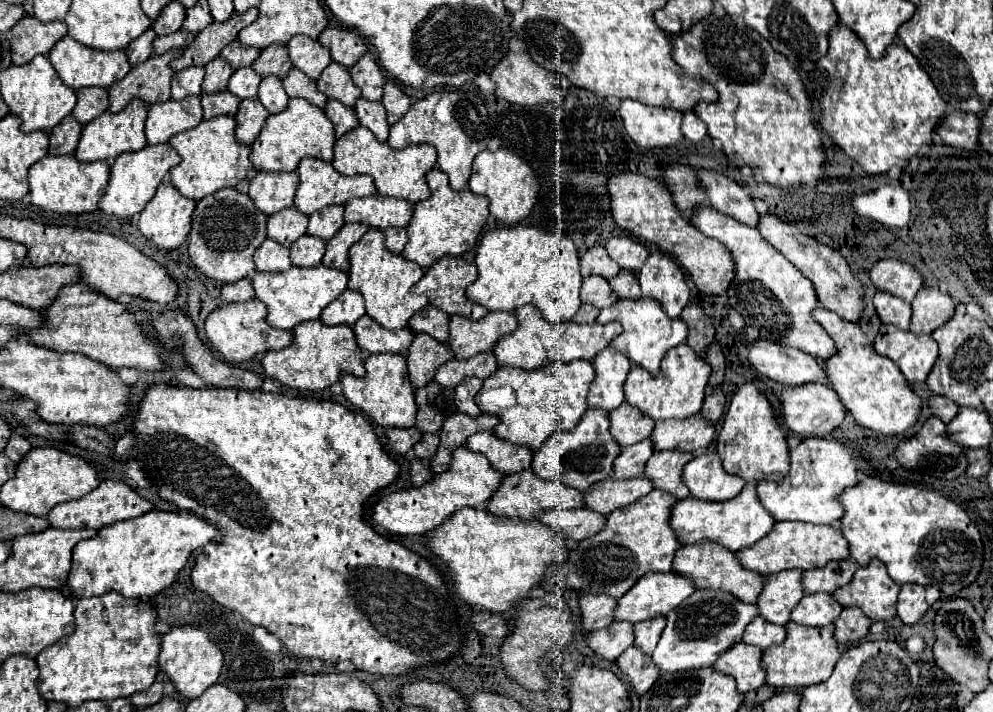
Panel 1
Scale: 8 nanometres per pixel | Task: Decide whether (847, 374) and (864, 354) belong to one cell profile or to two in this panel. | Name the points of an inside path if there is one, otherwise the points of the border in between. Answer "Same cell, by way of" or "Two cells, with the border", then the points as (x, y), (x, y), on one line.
Same cell, by way of (862, 370)

